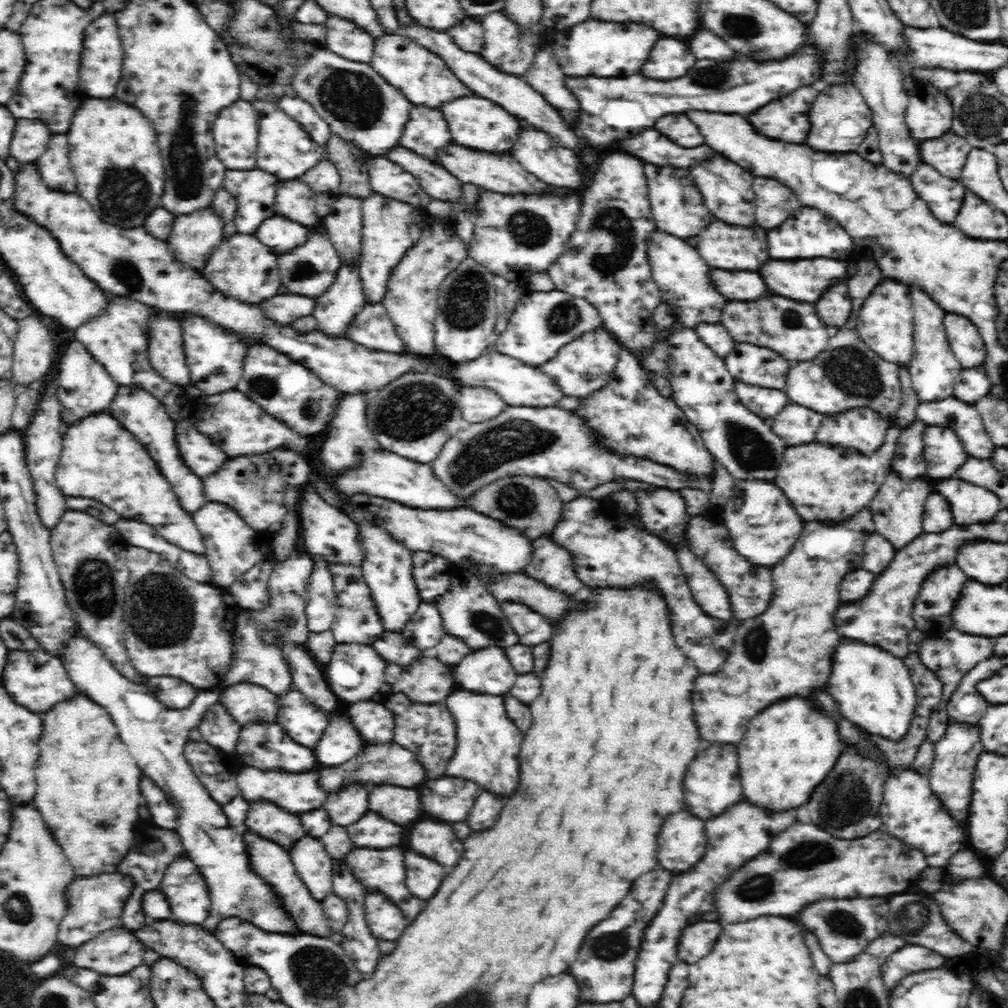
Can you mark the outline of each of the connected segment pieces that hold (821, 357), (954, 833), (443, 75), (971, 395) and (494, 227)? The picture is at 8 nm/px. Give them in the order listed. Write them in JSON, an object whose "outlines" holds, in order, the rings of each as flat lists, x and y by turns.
{"outlines":[[[858,262,858,272,848,280,848,290,852,294,852,314,840,326,831,332,826,349,822,350,812,362,798,362,788,370,786,390,792,402,808,406,820,414,838,414,850,408,869,406,882,418,890,421,903,402,903,390,900,389,899,366,884,360,876,354,861,338,858,332,860,306,872,294,876,285,885,277,881,268,874,262]],[[914,769,892,771,883,784,883,801,879,815,885,832,904,840,908,846,916,846,916,850,924,850,924,854,928,854,928,866,940,868,948,862,948,858,952,858,954,852,960,850,960,846,968,838,962,825,952,820,951,814,940,803,940,798,932,793,928,777]],[[384,34,382,37,376,37,374,42,375,50,372,52,370,65,384,80,408,96,407,99,413,104,426,104,430,108,436,108,444,102,474,93,449,69,442,57,429,52,413,38,403,34]],[[980,364,960,372,954,383,953,396,964,402,976,402,991,392,991,386,984,364]],[[552,185,552,190,544,190,544,192,536,192,536,194,500,194,494,191,485,191,479,189,475,202,475,214,474,214,474,229,473,238,469,243,468,255,474,259,475,262,482,264,490,273,494,276,502,275,506,279,516,279,517,281,525,281,529,274,536,272,547,272,550,268,550,264,556,262,558,258,564,253,565,246,568,246,568,240,571,238,571,234,576,230,576,222,580,216,580,202,581,198,577,195,574,189,564,189,563,192,555,190,556,186]]]}

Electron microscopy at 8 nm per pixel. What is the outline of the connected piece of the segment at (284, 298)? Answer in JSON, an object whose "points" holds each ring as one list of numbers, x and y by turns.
{"points":[[280,294,259,304,263,308,264,317,274,325,290,325,303,316,310,316,316,307,314,298]]}

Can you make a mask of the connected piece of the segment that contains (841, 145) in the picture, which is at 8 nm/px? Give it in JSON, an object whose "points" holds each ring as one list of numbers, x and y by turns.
{"points":[[851,80,846,84,830,84,818,92,808,116,812,128,806,142,810,148,822,152,854,152,864,140,868,129,873,126,870,107]]}

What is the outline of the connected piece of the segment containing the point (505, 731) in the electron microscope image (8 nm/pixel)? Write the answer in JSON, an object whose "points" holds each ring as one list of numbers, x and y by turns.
{"points":[[460,690,448,696,443,703,452,712,456,722,456,734,458,734,456,754,452,756,444,774,456,776,456,778,468,778,480,784,484,790,510,796,512,790,516,790,516,782,520,782,518,752,524,740,524,734,516,728,516,724,508,720,502,696,474,694,474,692]]}

